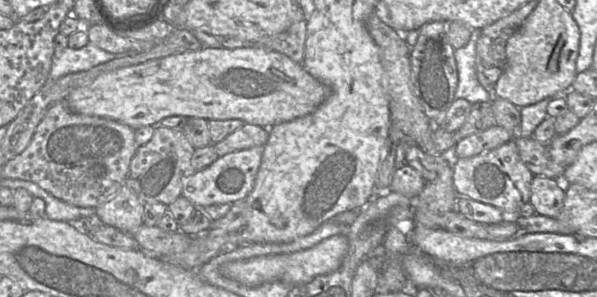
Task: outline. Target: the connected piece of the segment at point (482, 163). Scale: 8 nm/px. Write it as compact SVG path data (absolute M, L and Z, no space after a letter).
M513 140L476 156L452 159L453 185L458 196L465 196L506 211L519 211L529 202L533 177L522 162Z

